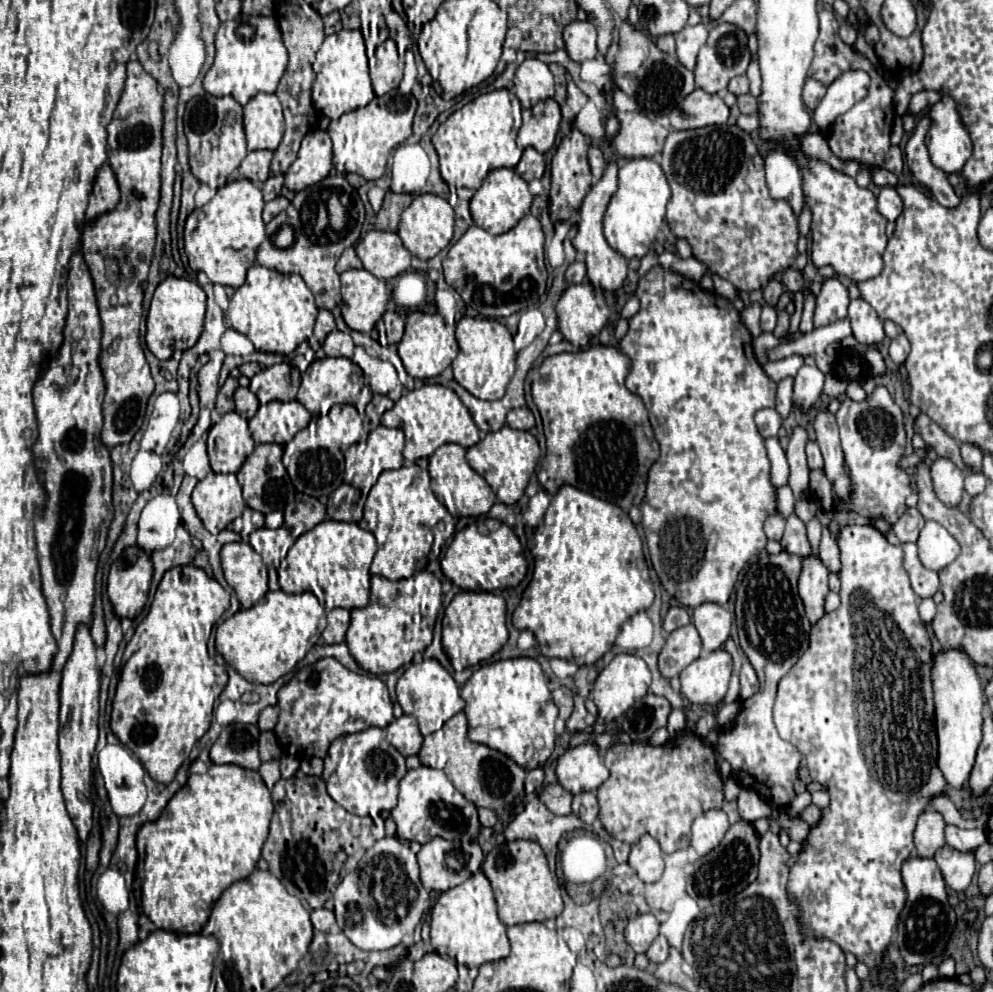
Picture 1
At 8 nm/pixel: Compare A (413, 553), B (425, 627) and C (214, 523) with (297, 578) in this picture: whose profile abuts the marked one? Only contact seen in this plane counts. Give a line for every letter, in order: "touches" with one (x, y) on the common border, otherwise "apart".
A: touches (377, 547)
B: touches (369, 595)
C: apart

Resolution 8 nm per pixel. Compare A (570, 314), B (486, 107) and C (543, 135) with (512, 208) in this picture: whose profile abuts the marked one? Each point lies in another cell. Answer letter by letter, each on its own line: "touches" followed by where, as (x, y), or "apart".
A: apart
B: touches (491, 171)
C: apart

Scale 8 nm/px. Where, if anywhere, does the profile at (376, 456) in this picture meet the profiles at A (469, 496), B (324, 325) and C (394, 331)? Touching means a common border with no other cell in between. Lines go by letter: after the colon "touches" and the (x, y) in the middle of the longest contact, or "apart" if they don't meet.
A: apart
B: apart
C: apart

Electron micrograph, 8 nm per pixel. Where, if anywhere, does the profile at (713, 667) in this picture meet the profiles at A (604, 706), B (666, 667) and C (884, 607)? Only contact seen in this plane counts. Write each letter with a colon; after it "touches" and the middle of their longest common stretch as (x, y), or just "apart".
A: apart
B: touches (690, 663)
C: apart

